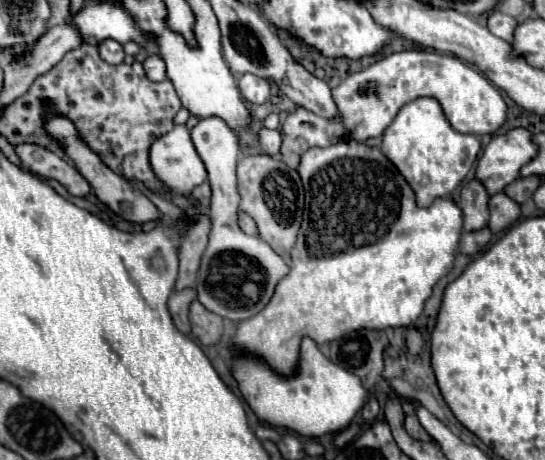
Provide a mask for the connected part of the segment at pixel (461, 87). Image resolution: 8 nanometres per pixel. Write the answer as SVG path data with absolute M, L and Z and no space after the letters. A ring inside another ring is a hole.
M402 51L392 53L368 69L346 77L334 91L334 101L344 119L348 135L356 141L380 137L396 111L404 103L418 97L434 97L440 101L448 121L460 133L490 135L496 133L506 121L506 103L500 91L476 69L454 55L438 55L432 51Z

